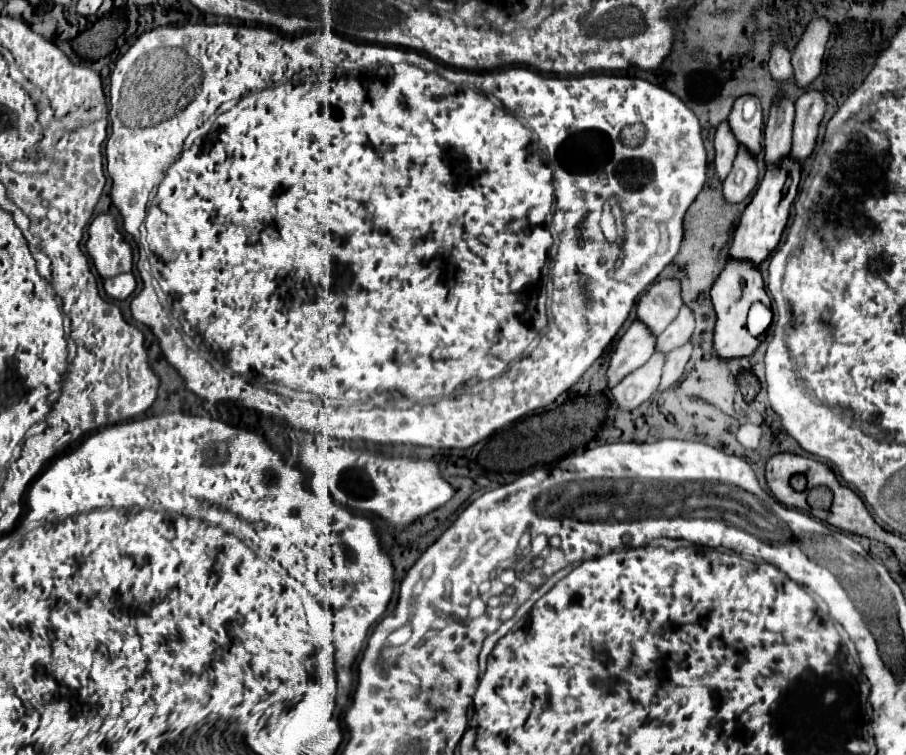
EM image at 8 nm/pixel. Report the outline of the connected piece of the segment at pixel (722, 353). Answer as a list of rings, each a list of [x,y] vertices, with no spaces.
[[[728,260],[726,268],[722,270],[722,274],[718,276],[718,280],[714,282],[712,290],[712,304],[714,310],[718,314],[716,320],[716,330],[714,330],[714,350],[716,356],[720,360],[734,360],[734,358],[744,358],[744,356],[752,356],[754,350],[758,348],[760,340],[752,338],[748,328],[746,328],[746,316],[748,310],[754,302],[762,302],[764,306],[770,308],[770,298],[764,290],[764,282],[762,282],[762,274],[758,268],[750,266],[748,262],[736,262],[736,260]]]

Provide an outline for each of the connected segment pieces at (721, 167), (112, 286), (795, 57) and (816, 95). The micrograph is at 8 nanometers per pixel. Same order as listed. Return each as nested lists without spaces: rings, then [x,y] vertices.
[[[722,122],[716,130],[716,138],[714,138],[714,148],[716,148],[716,158],[714,158],[714,170],[720,178],[720,182],[726,180],[732,162],[736,158],[738,152],[738,142],[734,140],[734,134],[728,128],[728,122]]]
[[[118,274],[114,278],[104,280],[104,292],[112,300],[126,300],[136,288],[136,280],[132,274]]]
[[[816,18],[806,28],[804,36],[800,38],[794,54],[792,54],[792,66],[794,66],[794,80],[798,88],[808,88],[822,68],[822,54],[826,40],[830,36],[830,24],[824,18]]]
[[[808,90],[796,102],[796,116],[794,116],[794,136],[792,136],[792,152],[790,156],[804,164],[808,156],[814,152],[818,126],[824,116],[826,102],[822,92]]]

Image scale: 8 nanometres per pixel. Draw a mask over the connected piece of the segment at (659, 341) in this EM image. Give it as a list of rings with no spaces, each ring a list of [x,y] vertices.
[[[682,306],[678,318],[656,338],[656,350],[666,356],[670,350],[686,344],[692,332],[694,332],[694,316],[688,306]]]

